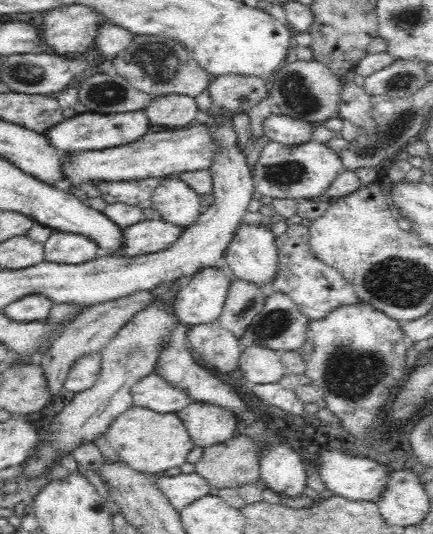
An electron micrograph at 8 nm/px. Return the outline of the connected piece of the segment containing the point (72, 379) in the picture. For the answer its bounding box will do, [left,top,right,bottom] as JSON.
[64,352,101,394]

